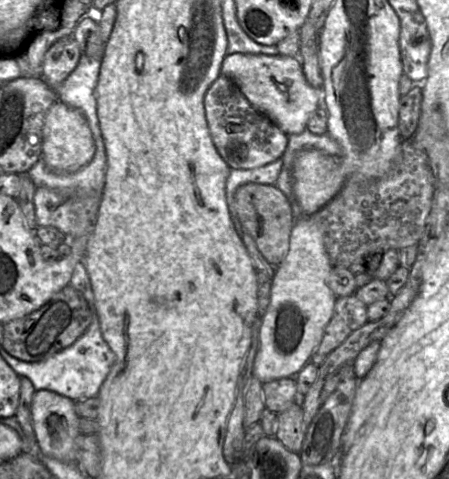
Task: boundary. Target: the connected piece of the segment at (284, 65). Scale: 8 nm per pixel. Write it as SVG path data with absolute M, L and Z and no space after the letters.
M229 54L221 64L221 74L232 80L252 106L266 115L286 135L302 133L311 115L322 104L322 89L308 83L298 56Z

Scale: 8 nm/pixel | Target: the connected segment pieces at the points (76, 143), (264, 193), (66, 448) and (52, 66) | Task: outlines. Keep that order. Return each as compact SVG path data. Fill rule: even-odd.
M61 101L47 111L42 128L41 159L54 173L71 174L85 167L92 159L95 144L85 115Z
M246 183L236 189L234 202L236 216L243 229L254 240L265 260L276 268L287 254L294 224L287 198L275 185Z
M37 390L32 398L31 417L35 441L41 453L59 461L76 463L80 417L76 413L75 402L50 390Z
M73 36L57 40L45 54L42 79L56 90L77 67L80 57L81 52Z

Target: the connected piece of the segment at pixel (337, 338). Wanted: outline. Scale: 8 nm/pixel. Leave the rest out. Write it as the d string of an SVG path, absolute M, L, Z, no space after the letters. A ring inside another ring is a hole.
M354 294L337 297L333 315L326 325L322 340L310 358L320 366L326 357L355 330L362 327L367 320L367 306Z

